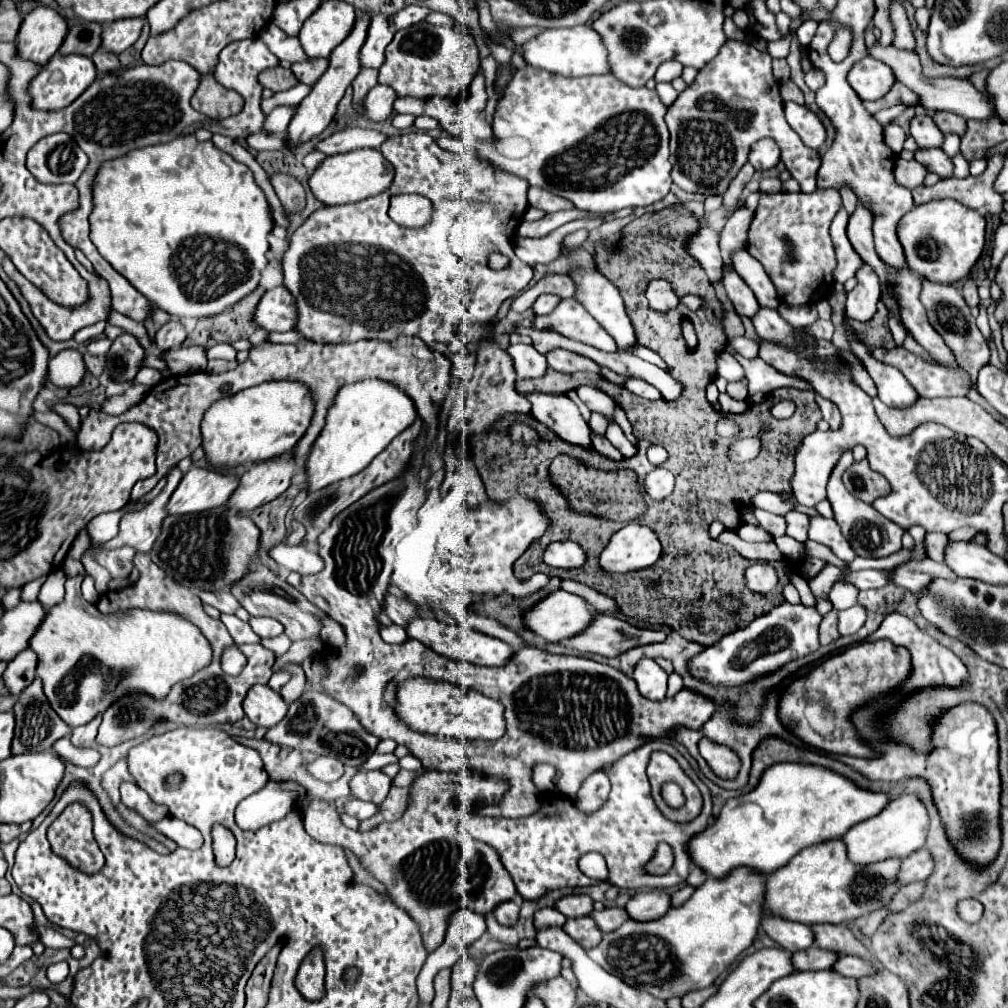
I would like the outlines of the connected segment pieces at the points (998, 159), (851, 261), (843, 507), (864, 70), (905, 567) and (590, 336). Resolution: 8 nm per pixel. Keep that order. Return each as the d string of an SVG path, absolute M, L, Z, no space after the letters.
M994 154L988 158L988 168L982 176L968 176L964 180L950 178L940 180L934 186L918 186L912 190L914 204L930 202L930 200L942 200L952 198L972 210L978 210L980 214L1000 214L1002 212L1002 196L994 190L994 180L1000 174L1004 166L1004 154Z
M842 206L830 226L830 235L835 247L837 259L833 278L835 282L841 284L844 284L850 278L855 277L856 272L863 264L862 259L855 252L846 235L848 219L848 214Z
M846 450L838 464L834 466L830 480L828 480L828 502L832 504L832 512L834 512L834 520L838 522L844 538L848 540L848 544L852 546L852 550L856 552L856 556L864 556L864 558L882 558L882 556L890 556L894 552L898 552L902 548L902 534L904 530L896 524L892 524L890 520L886 520L880 512L876 512L870 504L858 500L856 496L852 496L844 484L842 484L842 472L854 462L852 458L852 450Z
M866 56L852 66L848 82L856 90L860 100L880 100L890 92L896 78L884 62Z
M930 558L922 560L908 560L896 568L890 570L888 580L896 586L902 586L910 592L920 592L926 588L934 578L946 578L946 580L956 580L958 576L950 572L950 568L942 562L934 562Z
M574 298L562 300L548 316L536 316L534 326L536 330L558 332L566 338L578 340L604 352L616 352L614 338Z

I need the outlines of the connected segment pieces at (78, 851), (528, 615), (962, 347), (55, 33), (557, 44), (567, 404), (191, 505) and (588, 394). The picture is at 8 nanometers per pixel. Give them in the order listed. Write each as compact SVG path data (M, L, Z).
M70 804L47 830L52 850L84 872L98 872L104 864L92 832L92 817L80 804Z
M556 590L526 608L522 624L548 642L560 642L582 632L594 618L594 610L574 594Z
M922 280L922 304L928 310L928 318L930 318L930 324L934 326L934 330L944 338L946 346L954 352L958 366L962 370L966 370L972 378L976 378L980 368L984 368L990 362L990 348L988 348L988 342L982 336L982 332L978 330L976 320L970 314L970 308L964 302L964 298L960 296L960 292L954 286L944 286L944 284L934 284L928 280Z
M40 6L26 14L18 32L18 54L36 64L48 64L68 34L68 22L52 8Z
M572 26L572 28L556 28L556 30L546 30L540 36L532 38L522 46L524 58L530 66L542 68L548 72L556 72L562 76L598 76L598 74L608 74L610 64L608 64L608 52L606 46L602 44L602 38L598 32L594 32L592 26Z
M530 394L526 398L532 402L532 416L546 424L560 440L586 450L592 448L590 426L584 422L578 406L568 396Z
M192 464L168 502L168 514L194 514L224 506L238 484L240 478L234 474L222 474Z
M580 386L580 390L576 388L576 394L580 396L580 400L590 408L590 412L598 412L606 418L608 424L614 422L614 402L600 390L594 390L590 386Z

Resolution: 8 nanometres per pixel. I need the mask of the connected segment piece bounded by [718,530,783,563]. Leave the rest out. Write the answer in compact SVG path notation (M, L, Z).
M726 530L718 536L718 540L722 544L732 546L741 556L748 560L763 561L763 562L776 562L783 559L778 547L771 542L744 542L736 532Z

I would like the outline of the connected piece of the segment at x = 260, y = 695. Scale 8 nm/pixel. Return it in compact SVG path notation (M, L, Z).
M256 684L254 688L250 688L242 706L250 722L264 728L276 726L288 712L288 706L282 700L282 696L274 692L270 686L262 686L262 684Z

